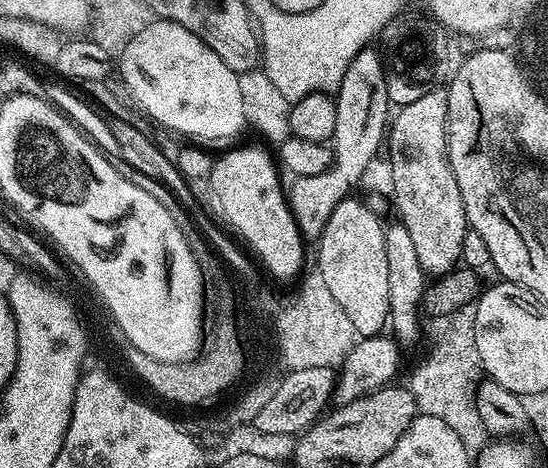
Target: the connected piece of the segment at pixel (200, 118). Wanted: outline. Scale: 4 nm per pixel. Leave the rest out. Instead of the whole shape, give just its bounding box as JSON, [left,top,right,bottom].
[118,19,246,143]

